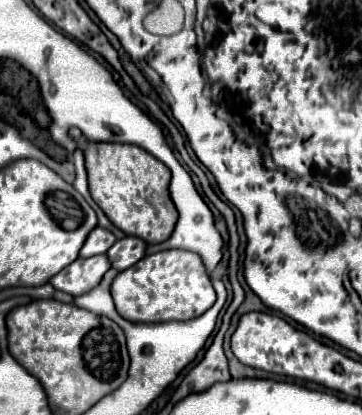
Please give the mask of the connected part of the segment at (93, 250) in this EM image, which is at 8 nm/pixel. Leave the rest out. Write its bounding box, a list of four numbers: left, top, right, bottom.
[80,227,116,257]

